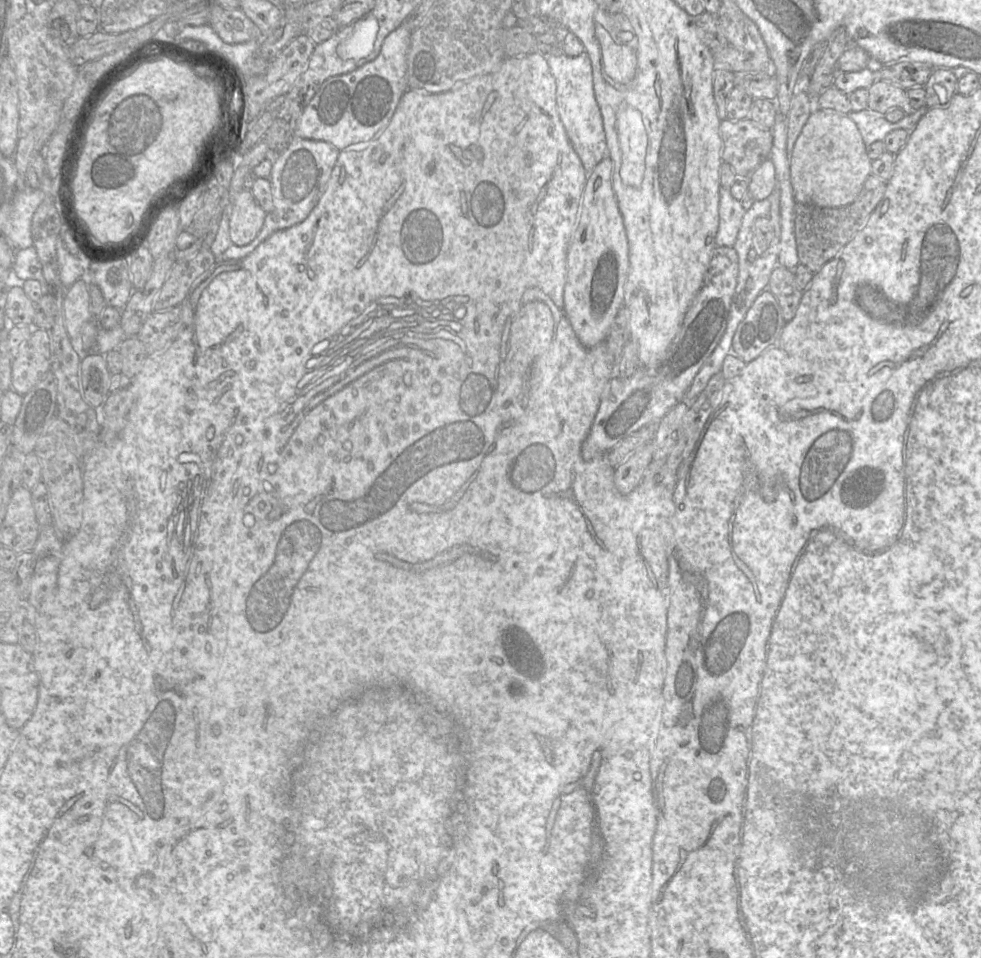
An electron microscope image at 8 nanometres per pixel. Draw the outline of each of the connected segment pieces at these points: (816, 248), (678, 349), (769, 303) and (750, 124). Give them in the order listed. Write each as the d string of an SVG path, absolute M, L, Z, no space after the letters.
M870 174L857 198L848 206L839 208L822 208L816 205L794 205L794 233L797 255L800 264L806 266L811 272L817 273L829 260L849 243L854 235L865 225L867 219L882 199L885 180Z
M715 247L704 276L702 286L687 309L680 329L671 343L664 360L657 369L647 369L639 364L632 374L625 378L611 377L604 390L589 432L581 446L584 460L606 455L618 442L645 426L656 426L677 404L685 399L694 377L712 354L727 326L732 298L737 285L738 255L733 247Z
M765 289L737 326L732 352L746 364L753 361L774 344L785 323L776 297Z
M749 118L721 120L722 162L728 163L736 176L749 177L770 157L773 144L771 130Z

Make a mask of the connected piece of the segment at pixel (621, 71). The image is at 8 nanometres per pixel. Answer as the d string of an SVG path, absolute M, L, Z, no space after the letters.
M594 21L594 36L600 46L601 61L604 72L615 82L627 84L636 75L638 40L634 38L626 44L616 44L606 30Z

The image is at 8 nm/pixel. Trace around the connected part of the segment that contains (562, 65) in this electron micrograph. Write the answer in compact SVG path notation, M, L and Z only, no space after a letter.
M585 51L575 57L555 52L545 59L556 83L556 103L560 121L585 174L588 174L607 156L603 118L595 96L589 56Z

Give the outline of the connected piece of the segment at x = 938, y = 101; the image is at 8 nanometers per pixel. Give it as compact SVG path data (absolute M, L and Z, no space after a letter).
M936 68L924 85L925 106L928 110L943 107L950 103L957 93L958 79L949 68Z

